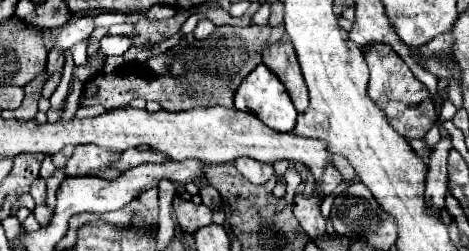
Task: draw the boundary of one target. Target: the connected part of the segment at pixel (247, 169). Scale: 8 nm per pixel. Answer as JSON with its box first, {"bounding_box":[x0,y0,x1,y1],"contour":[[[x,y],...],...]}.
{"bounding_box":[235,158,273,184],"contour":[[[239,158],[235,162],[235,166],[253,184],[265,184],[273,176],[273,166],[265,166],[265,164],[253,162],[251,158]]]}

